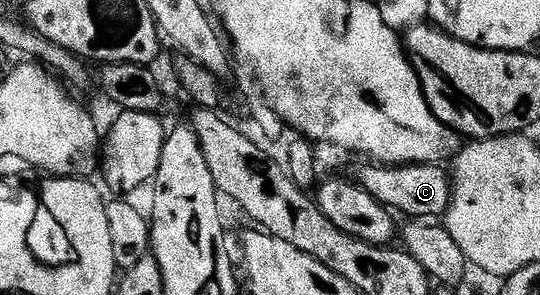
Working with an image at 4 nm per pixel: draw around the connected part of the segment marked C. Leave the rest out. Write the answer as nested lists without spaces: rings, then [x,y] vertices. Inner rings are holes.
[[[411,162],[404,166],[369,165],[356,175],[356,181],[364,188],[364,192],[368,192],[368,196],[372,196],[387,210],[397,212],[399,215],[400,213],[407,214],[406,218],[410,220],[438,220],[445,215],[447,207],[450,206],[452,180],[447,171],[446,174],[442,171],[441,165],[432,162]]]

